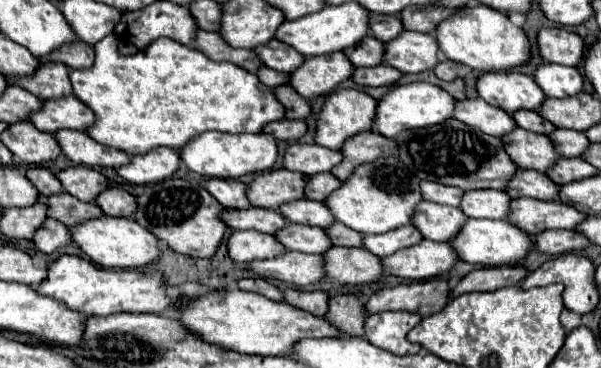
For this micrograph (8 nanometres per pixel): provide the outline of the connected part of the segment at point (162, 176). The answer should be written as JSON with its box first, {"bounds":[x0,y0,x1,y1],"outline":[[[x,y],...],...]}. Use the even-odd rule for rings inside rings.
{"bounds":[116,150,180,184],"outline":[[[152,150],[144,156],[134,156],[130,164],[116,172],[130,184],[152,184],[170,178],[180,168],[180,154],[176,150]]]}

